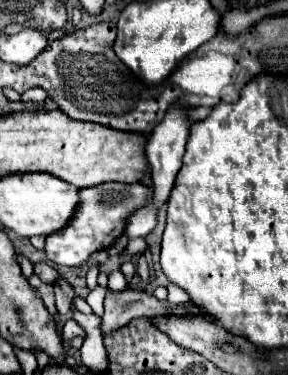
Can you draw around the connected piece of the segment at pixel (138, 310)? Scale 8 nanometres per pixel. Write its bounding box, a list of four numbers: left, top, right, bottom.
[97,272,201,334]

